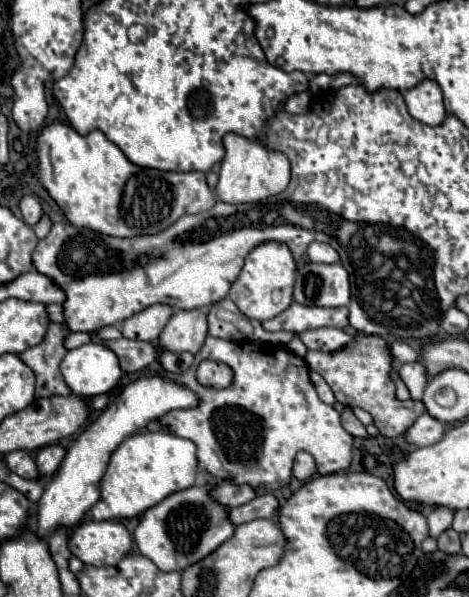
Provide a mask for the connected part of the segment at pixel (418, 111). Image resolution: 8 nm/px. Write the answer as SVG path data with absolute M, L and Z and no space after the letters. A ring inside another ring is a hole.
M422 80L420 84L416 84L410 90L404 90L404 100L408 106L408 112L430 126L438 126L442 124L442 120L446 118L446 110L442 104L442 90L438 86L436 80Z

